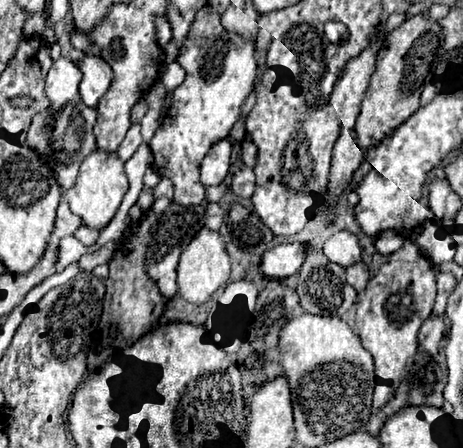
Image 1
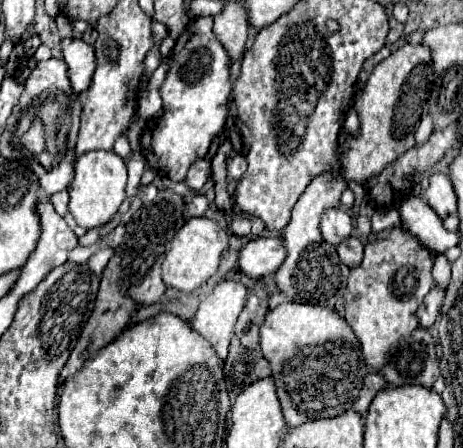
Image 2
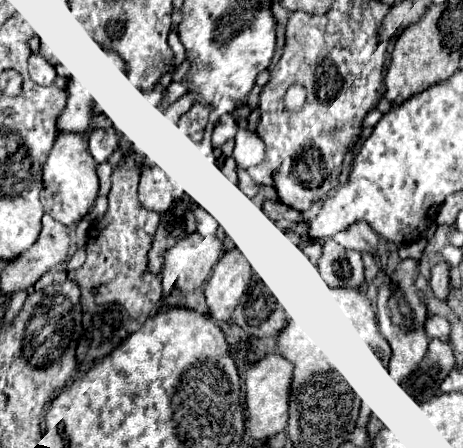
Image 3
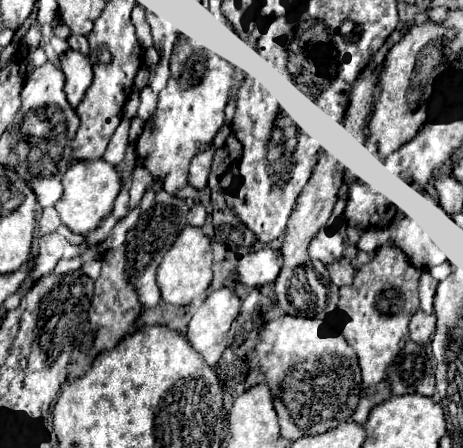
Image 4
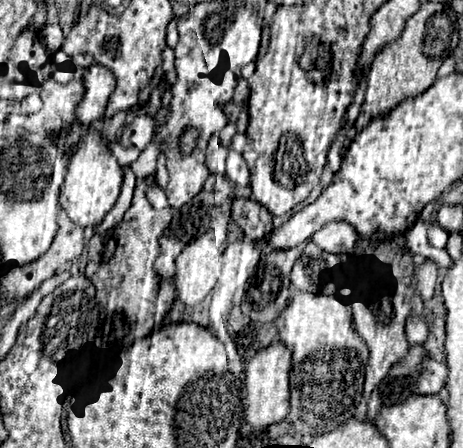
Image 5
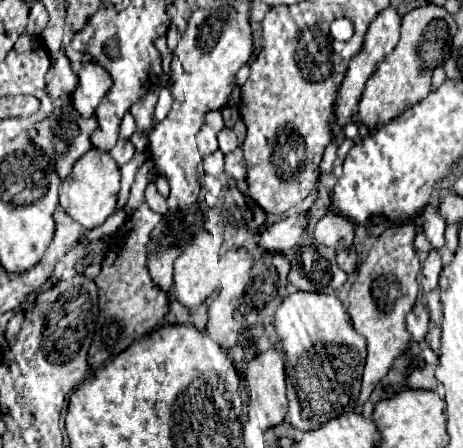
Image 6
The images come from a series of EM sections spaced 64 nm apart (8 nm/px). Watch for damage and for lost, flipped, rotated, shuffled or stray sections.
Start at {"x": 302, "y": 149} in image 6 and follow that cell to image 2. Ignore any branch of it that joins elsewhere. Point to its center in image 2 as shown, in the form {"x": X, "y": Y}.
{"x": 297, "y": 83}

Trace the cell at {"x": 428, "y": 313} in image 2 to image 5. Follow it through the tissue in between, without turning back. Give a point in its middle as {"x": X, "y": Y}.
{"x": 417, "y": 329}

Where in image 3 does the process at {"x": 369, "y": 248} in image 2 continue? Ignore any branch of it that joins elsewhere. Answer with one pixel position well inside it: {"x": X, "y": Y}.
{"x": 401, "y": 307}

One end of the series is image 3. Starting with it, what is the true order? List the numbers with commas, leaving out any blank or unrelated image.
3, 5, 6, 1, 4, 2

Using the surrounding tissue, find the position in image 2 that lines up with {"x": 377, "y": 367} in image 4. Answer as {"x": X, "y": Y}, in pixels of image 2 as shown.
{"x": 382, "y": 360}

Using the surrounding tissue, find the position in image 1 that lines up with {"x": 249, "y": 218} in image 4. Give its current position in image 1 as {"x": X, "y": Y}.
{"x": 265, "y": 215}

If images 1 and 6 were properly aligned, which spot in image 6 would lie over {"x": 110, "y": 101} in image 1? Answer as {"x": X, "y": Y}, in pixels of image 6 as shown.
{"x": 104, "y": 106}

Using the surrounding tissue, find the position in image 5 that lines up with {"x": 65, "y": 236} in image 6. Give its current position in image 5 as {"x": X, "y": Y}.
{"x": 64, "y": 236}

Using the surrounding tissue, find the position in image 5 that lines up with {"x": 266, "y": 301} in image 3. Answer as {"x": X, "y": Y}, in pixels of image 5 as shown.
{"x": 275, "y": 281}

